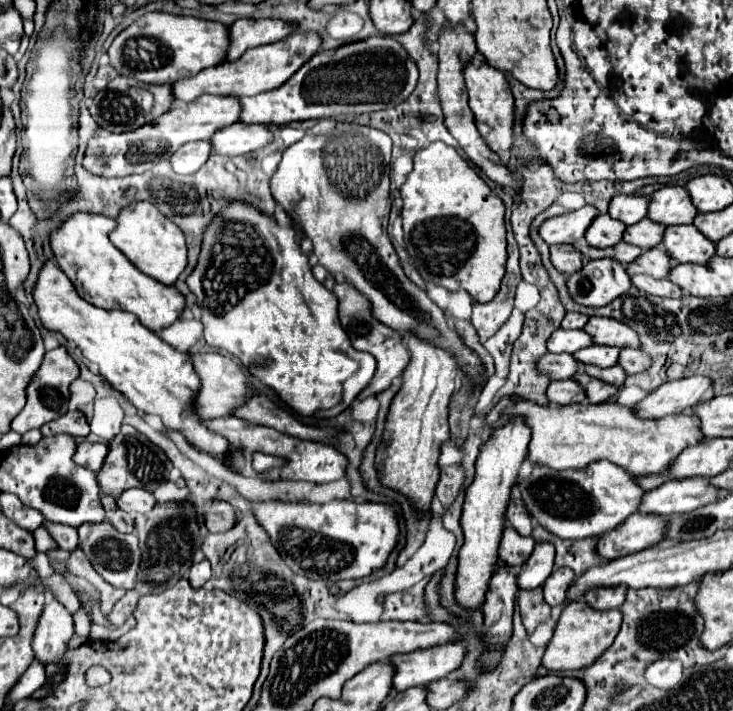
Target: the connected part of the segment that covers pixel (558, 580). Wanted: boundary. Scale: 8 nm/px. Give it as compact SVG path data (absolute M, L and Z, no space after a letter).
M568 567L556 569L544 583L544 599L548 605L562 605L564 597L566 597L566 589L570 587L570 583L574 581L574 571L570 571Z

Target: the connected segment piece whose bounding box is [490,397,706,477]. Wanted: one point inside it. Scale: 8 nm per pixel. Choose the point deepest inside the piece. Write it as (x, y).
(569, 437)

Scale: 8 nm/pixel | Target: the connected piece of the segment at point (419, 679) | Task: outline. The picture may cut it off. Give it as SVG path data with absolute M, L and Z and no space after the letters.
M448 643L432 649L418 649L406 655L392 657L398 663L398 675L394 675L394 689L404 691L416 685L434 683L462 665L466 647L462 643Z

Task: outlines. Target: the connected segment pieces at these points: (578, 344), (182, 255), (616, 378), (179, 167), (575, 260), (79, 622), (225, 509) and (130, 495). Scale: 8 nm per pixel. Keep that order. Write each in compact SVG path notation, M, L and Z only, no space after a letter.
M556 329L548 339L548 351L550 353L576 353L578 349L590 347L592 339L582 329Z
M138 201L126 207L122 215L116 219L118 227L110 233L110 241L118 247L142 273L166 283L174 285L180 273L188 265L188 247L184 235L170 219L166 219L150 201Z
M586 365L584 371L586 371L590 377L600 379L600 381L604 381L604 383L610 383L610 385L614 385L614 387L620 387L620 385L624 383L624 379L626 379L626 373L624 373L622 367L618 367L618 365L606 367L606 369L594 367L594 365Z
M198 141L198 143L186 143L186 147L180 147L170 163L172 163L172 169L176 173L182 173L182 175L192 175L194 171L198 171L210 157L212 153L212 143L210 141Z
M572 245L550 247L550 261L564 275L570 275L574 271L580 271L582 265L584 265L582 255L578 255L578 251Z
M80 607L80 611L74 615L74 629L78 637L86 637L90 633L90 621L86 617L86 611Z
M220 499L208 503L204 513L204 525L208 527L210 533L228 531L234 525L234 507Z
M130 489L130 491L124 491L118 499L116 499L118 507L126 513L148 513L152 511L152 507L156 505L156 499L150 491L146 489Z

